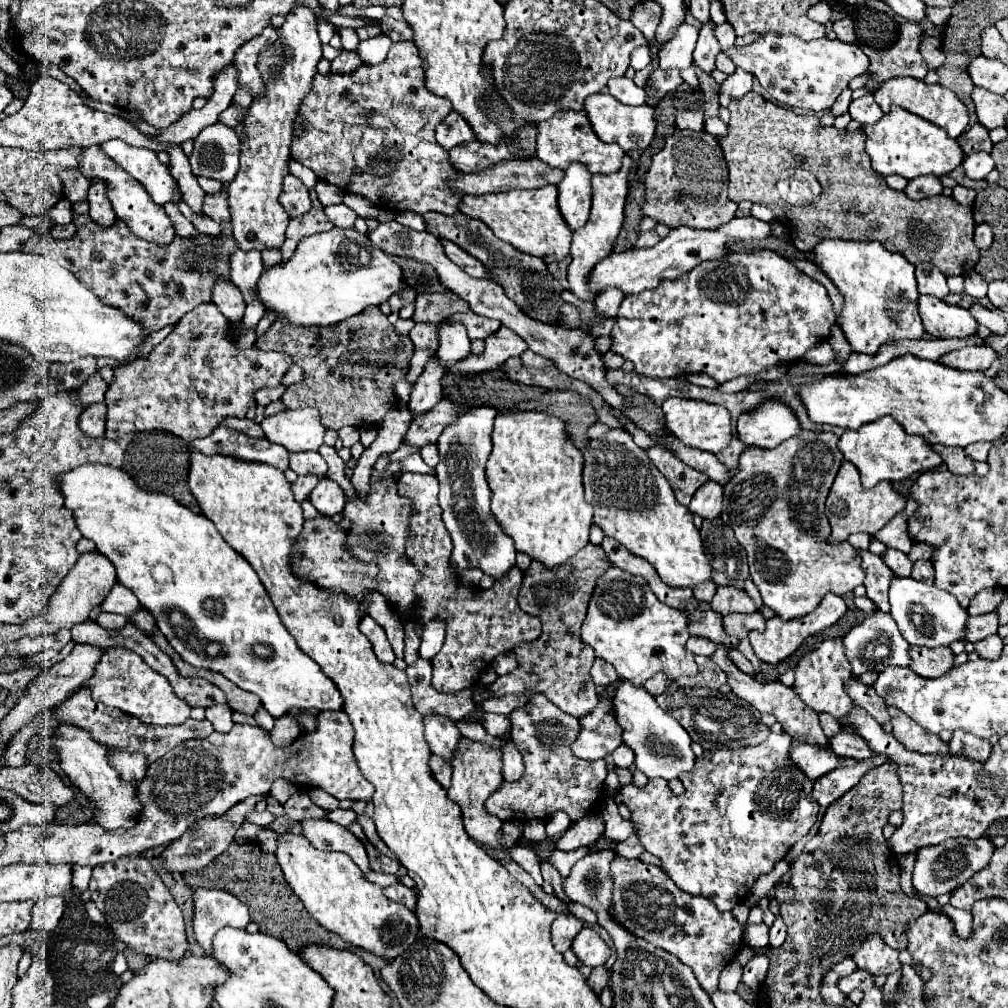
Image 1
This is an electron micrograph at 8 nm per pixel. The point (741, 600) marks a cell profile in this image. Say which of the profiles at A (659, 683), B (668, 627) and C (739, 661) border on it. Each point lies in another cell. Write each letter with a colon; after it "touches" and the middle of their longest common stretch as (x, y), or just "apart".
A: apart
B: apart
C: apart

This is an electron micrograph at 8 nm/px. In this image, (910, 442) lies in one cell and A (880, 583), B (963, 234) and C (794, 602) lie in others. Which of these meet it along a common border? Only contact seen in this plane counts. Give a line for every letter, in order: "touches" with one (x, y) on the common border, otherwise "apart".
A: apart
B: apart
C: touches (839, 449)

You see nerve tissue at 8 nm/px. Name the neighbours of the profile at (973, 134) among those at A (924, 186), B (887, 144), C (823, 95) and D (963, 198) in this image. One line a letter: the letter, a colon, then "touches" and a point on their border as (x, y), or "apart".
A: apart
B: touches (960, 146)
C: apart
D: apart

